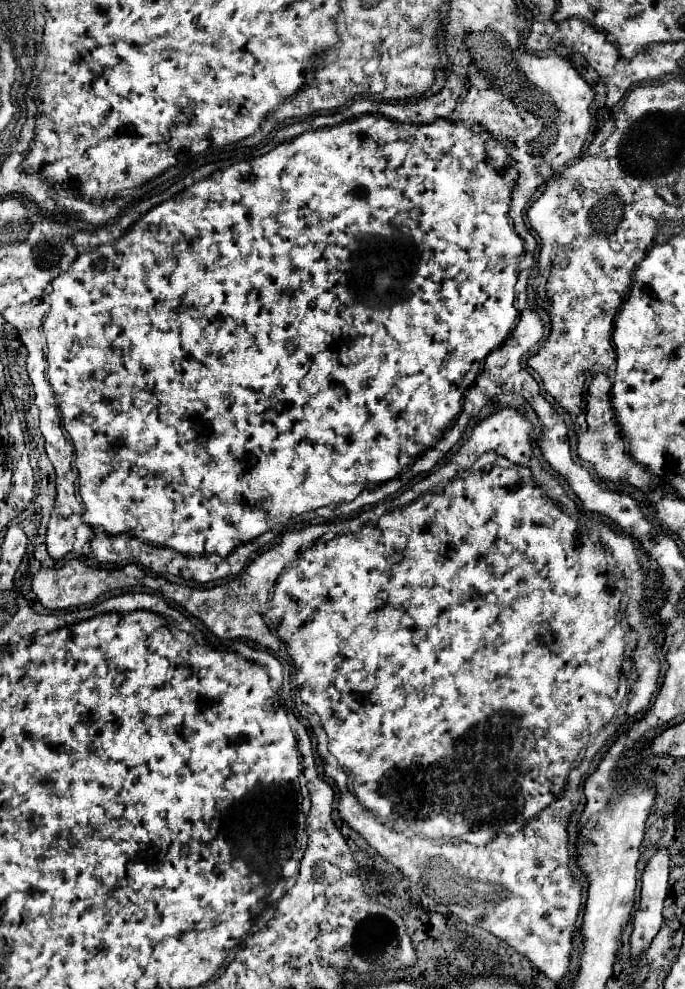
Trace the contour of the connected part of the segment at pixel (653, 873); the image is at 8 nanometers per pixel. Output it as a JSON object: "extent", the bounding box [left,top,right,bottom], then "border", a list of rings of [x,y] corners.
{"extent":[631,848,669,958],"border":[[[659,848],[649,860],[643,872],[641,902],[639,910],[633,916],[633,934],[631,934],[631,958],[639,958],[657,936],[663,916],[663,902],[667,898],[667,876],[669,876],[669,854]]]}

